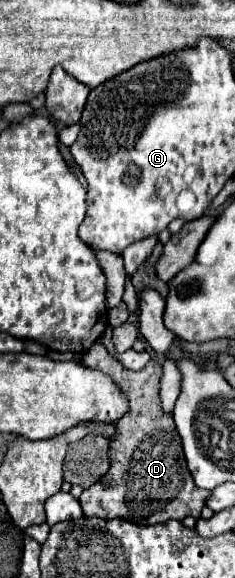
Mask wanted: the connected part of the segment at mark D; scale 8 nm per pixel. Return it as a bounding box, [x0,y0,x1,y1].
[79,341,209,525]

